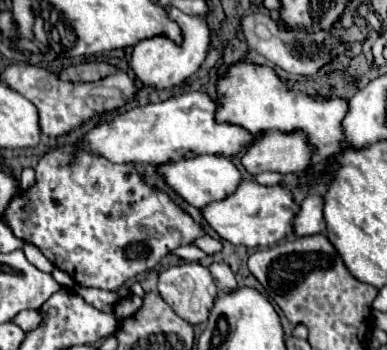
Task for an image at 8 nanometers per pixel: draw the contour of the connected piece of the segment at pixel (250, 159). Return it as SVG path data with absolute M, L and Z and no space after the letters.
M266 133L254 139L246 151L242 153L242 167L250 175L258 175L262 171L274 171L274 173L298 173L304 171L310 165L312 147L304 141L302 133Z

